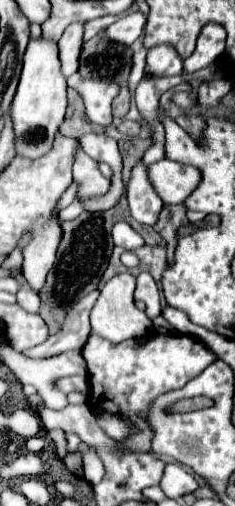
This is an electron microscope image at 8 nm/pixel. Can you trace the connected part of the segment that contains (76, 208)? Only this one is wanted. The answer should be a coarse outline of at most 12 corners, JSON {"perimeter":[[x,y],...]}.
{"perimeter":[[83,152],[75,158],[77,194],[63,220],[85,212],[89,198],[105,196],[111,180]]}

